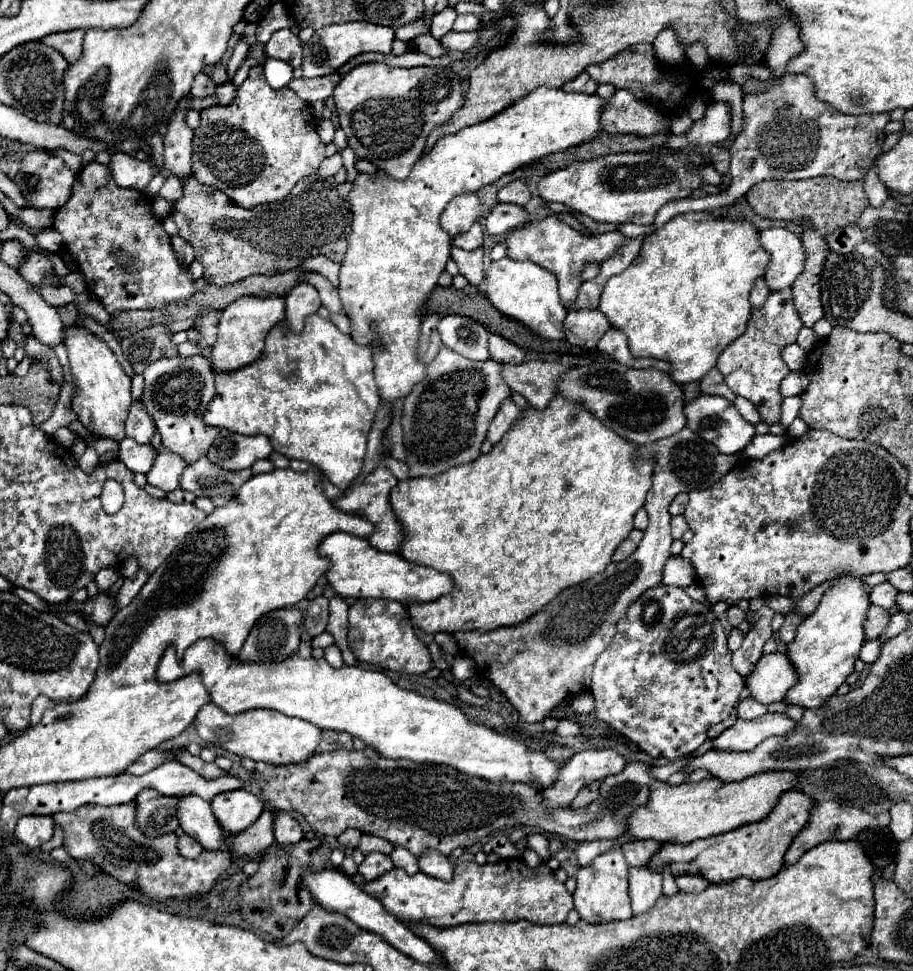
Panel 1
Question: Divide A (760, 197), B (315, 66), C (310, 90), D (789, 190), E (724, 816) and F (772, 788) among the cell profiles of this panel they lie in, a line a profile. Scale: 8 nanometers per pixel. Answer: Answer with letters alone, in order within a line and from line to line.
A D
B
C
E F

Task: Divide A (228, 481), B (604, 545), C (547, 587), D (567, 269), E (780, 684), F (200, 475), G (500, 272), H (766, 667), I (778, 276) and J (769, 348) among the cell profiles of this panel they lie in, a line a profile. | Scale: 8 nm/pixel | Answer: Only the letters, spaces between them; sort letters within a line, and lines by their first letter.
A F
B C
D
E H
G
I
J

